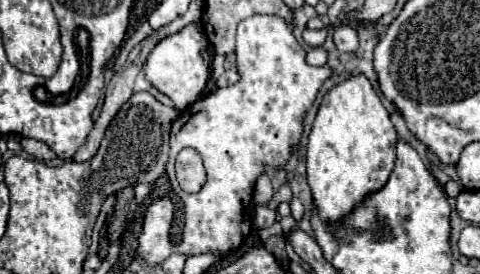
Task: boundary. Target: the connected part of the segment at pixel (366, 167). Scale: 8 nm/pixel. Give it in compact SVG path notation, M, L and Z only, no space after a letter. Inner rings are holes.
M363 73L351 75L325 93L307 143L307 181L325 223L349 215L367 193L387 183L395 163L395 143L391 117Z

